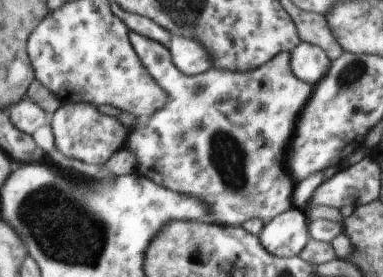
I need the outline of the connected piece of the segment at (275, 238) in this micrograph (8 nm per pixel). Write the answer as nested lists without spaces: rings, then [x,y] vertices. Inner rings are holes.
[[[288,209],[263,225],[258,233],[259,243],[280,259],[298,256],[310,238],[307,225],[305,212]]]

